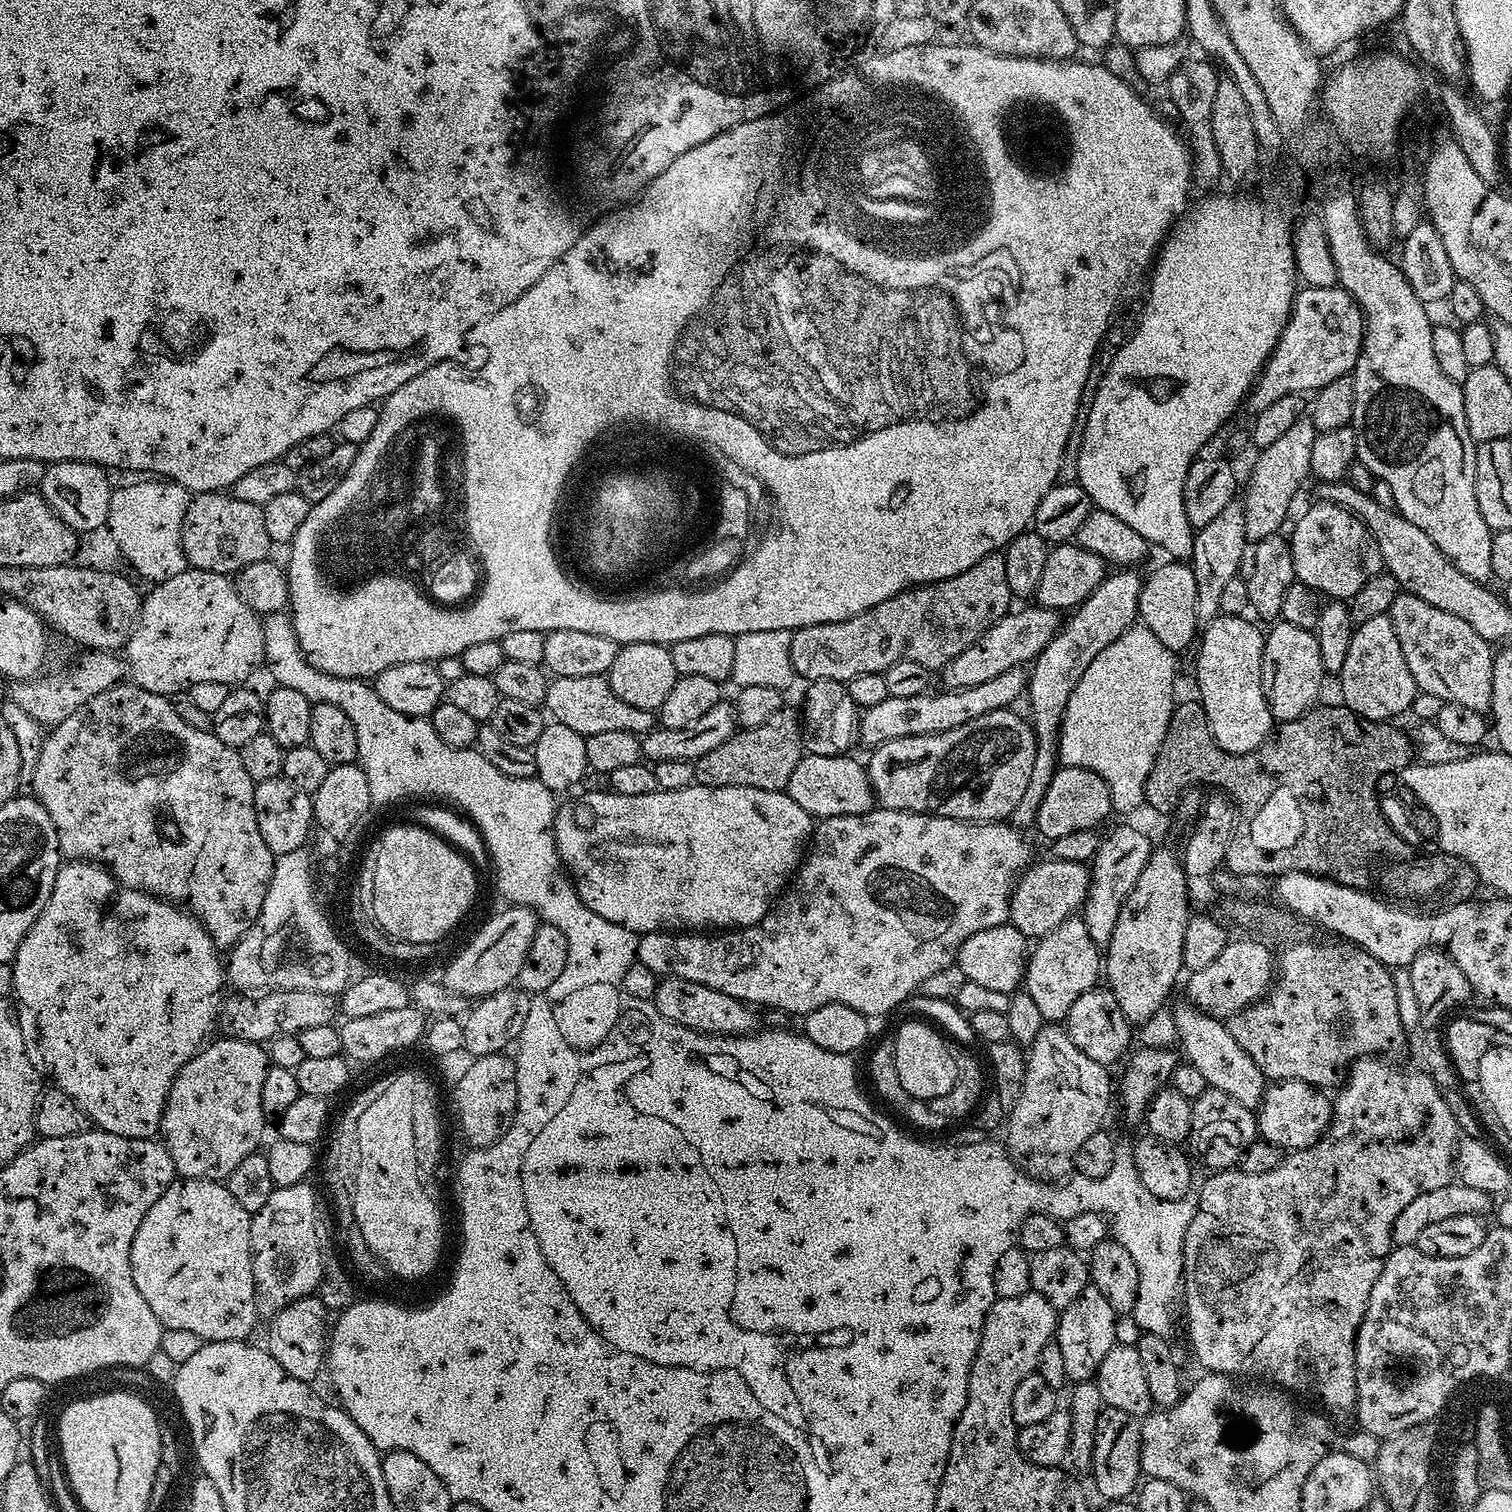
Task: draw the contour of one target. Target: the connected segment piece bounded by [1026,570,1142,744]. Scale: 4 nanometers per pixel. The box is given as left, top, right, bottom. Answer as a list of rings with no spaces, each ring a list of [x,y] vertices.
[[[1132,570],[1113,571],[1069,615],[1072,617],[1061,623],[1052,641],[1032,661],[1028,672],[1026,701],[1032,707],[1030,720],[1032,731],[1036,733],[1036,744],[1060,740],[1060,723],[1064,721],[1064,711],[1074,686],[1078,686],[1078,678],[1086,674],[1086,666],[1090,666],[1090,662],[1094,662],[1094,658],[1098,658],[1098,654],[1102,654],[1110,642],[1117,640],[1127,628],[1137,623],[1142,580],[1136,574]]]

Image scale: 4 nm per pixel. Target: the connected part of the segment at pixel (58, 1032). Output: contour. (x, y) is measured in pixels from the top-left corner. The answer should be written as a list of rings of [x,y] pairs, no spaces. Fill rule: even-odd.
[[[91,860],[64,862],[56,871],[54,890],[42,914],[38,914],[34,926],[30,926],[22,938],[16,957],[10,963],[15,999],[20,999],[36,1015],[36,1028],[40,1031],[40,1052],[44,1055],[45,1066],[52,1071],[51,1083],[61,1088],[88,1115],[89,1121],[99,1131],[118,1134],[122,1138],[153,1139],[160,1132],[160,1119],[174,1078],[182,1066],[186,1066],[186,1062],[190,1062],[190,1058],[194,1058],[204,1047],[209,1039],[208,1031],[215,1026],[216,1016],[218,1020],[222,1012],[220,991],[226,988],[226,968],[211,934],[204,929],[204,923],[183,907],[161,900],[149,892],[124,887],[102,864]]]

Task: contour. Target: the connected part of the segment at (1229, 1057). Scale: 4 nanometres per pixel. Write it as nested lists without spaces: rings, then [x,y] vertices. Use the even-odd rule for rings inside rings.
[[[1191,1002],[1183,1003],[1175,1005],[1172,1013],[1179,1047],[1184,1047],[1184,1052],[1188,1055],[1185,1056],[1187,1063],[1198,1068],[1199,1073],[1205,1078],[1207,1087],[1222,1090],[1222,1094],[1230,1094],[1230,1098],[1242,1102],[1242,1106],[1253,1110],[1259,1109],[1266,1087],[1264,1072],[1258,1070],[1250,1054],[1246,1054],[1246,1050],[1242,1050],[1242,1046],[1234,1042],[1234,1034],[1230,1034],[1227,1023],[1223,1019],[1203,1012]]]

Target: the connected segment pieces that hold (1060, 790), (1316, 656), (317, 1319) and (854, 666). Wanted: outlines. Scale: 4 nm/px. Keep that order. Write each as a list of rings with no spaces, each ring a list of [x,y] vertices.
[[[1060,766],[1054,778],[1050,778],[1050,786],[1046,786],[1046,795],[1042,797],[1042,806],[1038,806],[1034,828],[1045,836],[1045,841],[1051,842],[1062,838],[1062,834],[1074,834],[1074,830],[1099,829],[1100,823],[1113,812],[1110,790],[1098,774],[1085,768]]]
[[[1276,622],[1267,629],[1262,650],[1262,690],[1266,702],[1272,711],[1272,719],[1276,722],[1298,718],[1317,703],[1320,687],[1324,684],[1326,673],[1322,666],[1322,650],[1318,646],[1318,638],[1313,630],[1302,630],[1302,626],[1290,626],[1283,622]]]
[[[313,1294],[298,1298],[298,1302],[290,1302],[278,1314],[274,1314],[267,1321],[268,1344],[266,1351],[272,1355],[274,1362],[290,1374],[290,1378],[298,1378],[305,1382],[315,1381],[315,1376],[325,1371],[328,1338],[330,1335],[329,1321],[324,1319],[330,1316],[329,1309],[324,1307],[319,1295]]]
[[[993,554],[982,558],[982,562],[974,562],[974,566],[970,566],[970,570],[962,570],[962,574],[958,574],[954,578],[946,578],[939,580],[933,584],[917,584],[914,588],[907,588],[905,592],[900,592],[894,598],[886,598],[886,602],[878,602],[878,606],[874,606],[870,610],[866,610],[862,614],[858,614],[849,620],[842,622],[826,622],[825,624],[815,624],[814,626],[806,626],[798,628],[792,632],[792,641],[790,642],[790,662],[792,663],[793,673],[797,677],[805,676],[805,681],[813,680],[842,680],[850,681],[858,678],[858,674],[874,674],[882,672],[894,666],[894,662],[902,662],[909,660],[910,662],[919,662],[920,665],[926,666],[929,670],[942,670],[951,660],[958,658],[958,654],[962,654],[962,650],[966,650],[966,646],[970,646],[974,642],[978,642],[978,638],[982,638],[982,634],[986,634],[986,630],[990,630],[990,626],[994,626],[994,622],[998,622],[1013,607],[1014,597],[1006,582],[1006,562],[1003,555]]]

